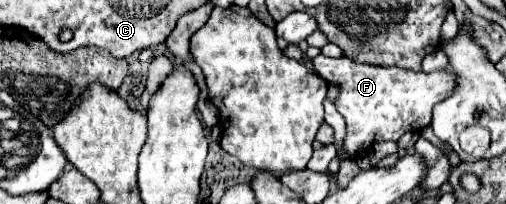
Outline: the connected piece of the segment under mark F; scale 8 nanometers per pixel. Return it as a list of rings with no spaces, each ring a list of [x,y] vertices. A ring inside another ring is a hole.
[[[318,55],[312,59],[314,71],[340,87],[340,95],[336,99],[336,109],[346,119],[346,139],[344,149],[348,153],[360,155],[378,141],[398,141],[406,131],[420,131],[430,125],[432,109],[436,103],[444,101],[452,95],[456,87],[456,73],[450,69],[430,71],[430,73],[414,73],[398,67],[372,67],[358,65],[348,57],[332,59]]]

